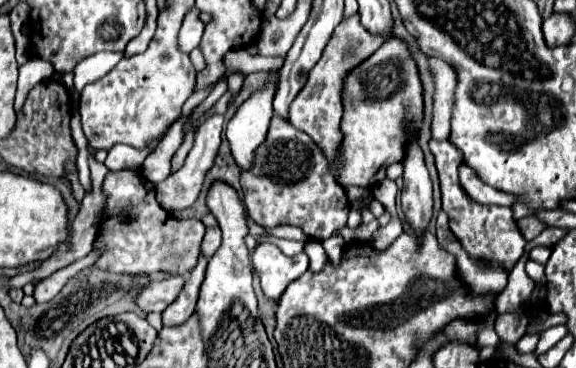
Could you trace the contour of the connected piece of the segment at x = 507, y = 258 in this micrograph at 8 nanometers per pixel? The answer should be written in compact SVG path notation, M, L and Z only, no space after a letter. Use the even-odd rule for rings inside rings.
M431 139L429 149L431 149L435 158L435 165L437 165L443 209L449 215L449 229L453 231L453 235L459 239L463 249L473 259L485 261L491 267L501 265L505 269L505 273L511 273L511 269L523 255L527 243L523 235L519 233L519 229L515 227L511 207L479 205L479 203L471 201L467 197L467 193L463 193L463 187L459 185L458 178L458 169L463 163L463 154L459 149L455 149L455 145L451 145L449 141ZM493 219L499 219L499 223L495 223ZM501 219L503 219L503 223L501 223Z

